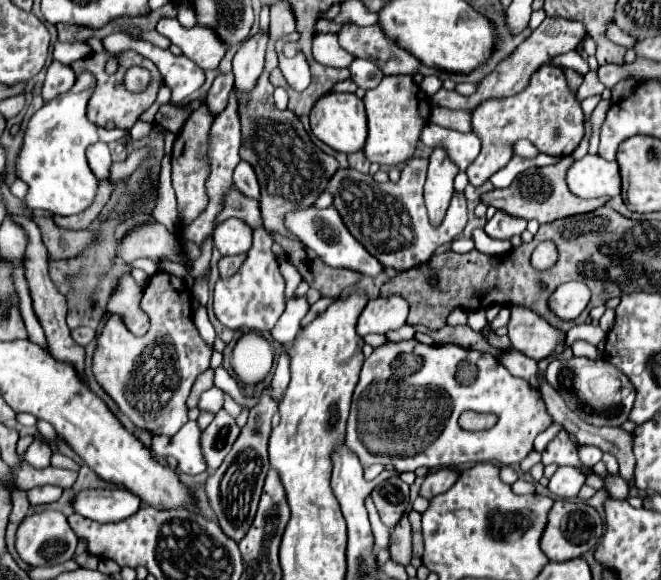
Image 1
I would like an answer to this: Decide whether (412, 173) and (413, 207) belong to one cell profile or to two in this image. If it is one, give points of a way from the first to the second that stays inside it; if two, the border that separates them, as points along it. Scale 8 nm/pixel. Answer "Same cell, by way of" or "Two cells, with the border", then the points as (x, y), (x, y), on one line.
Same cell, by way of (407, 189)

